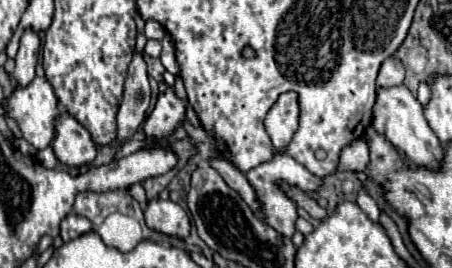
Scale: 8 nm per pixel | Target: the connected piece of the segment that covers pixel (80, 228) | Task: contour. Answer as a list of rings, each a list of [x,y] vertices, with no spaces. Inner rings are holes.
[[[68,214],[62,222],[62,230],[60,230],[60,236],[64,242],[70,242],[70,240],[76,240],[78,236],[86,234],[86,232],[92,232],[92,222],[88,218],[82,218],[82,216],[76,216],[76,214]]]

